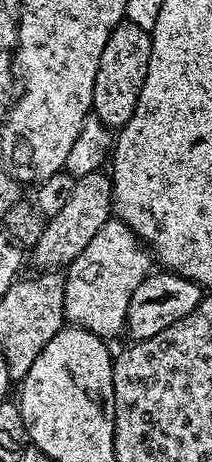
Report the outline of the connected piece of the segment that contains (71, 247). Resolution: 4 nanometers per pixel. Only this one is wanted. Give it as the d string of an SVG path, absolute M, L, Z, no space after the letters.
M99 171L77 178L72 199L68 199L68 204L60 210L60 215L45 222L43 234L32 248L34 261L38 264L39 270L58 271L69 266L70 262L76 259L76 255L80 255L80 251L84 251L84 247L92 243L96 231L100 231L100 227L104 227L104 223L111 220L114 208L114 183L107 174L106 177L104 174L105 172Z

